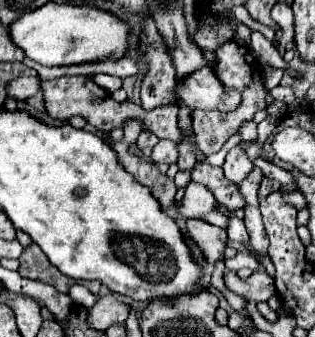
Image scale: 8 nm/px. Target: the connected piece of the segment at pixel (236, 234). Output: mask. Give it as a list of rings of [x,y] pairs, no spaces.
[[[218,204],[218,208],[220,208],[222,214],[226,214],[226,216],[230,218],[230,226],[228,226],[228,236],[230,236],[230,240],[236,240],[236,238],[240,238],[242,242],[248,240],[248,234],[246,234],[246,228],[244,228],[242,218],[238,218],[238,216],[232,214],[232,212],[228,212],[222,204]]]

